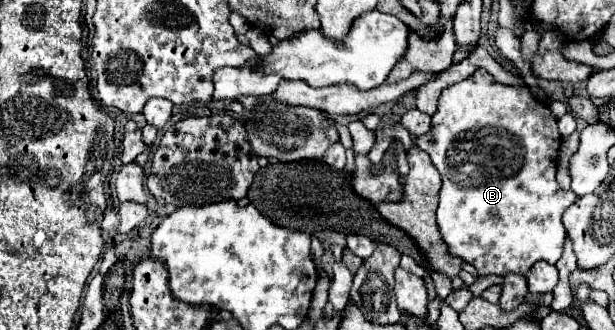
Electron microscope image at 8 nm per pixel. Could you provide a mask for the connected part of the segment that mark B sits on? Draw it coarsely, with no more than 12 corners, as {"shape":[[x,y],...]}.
{"shape":[[486,69],[418,137],[478,275],[562,257],[560,133]]}

